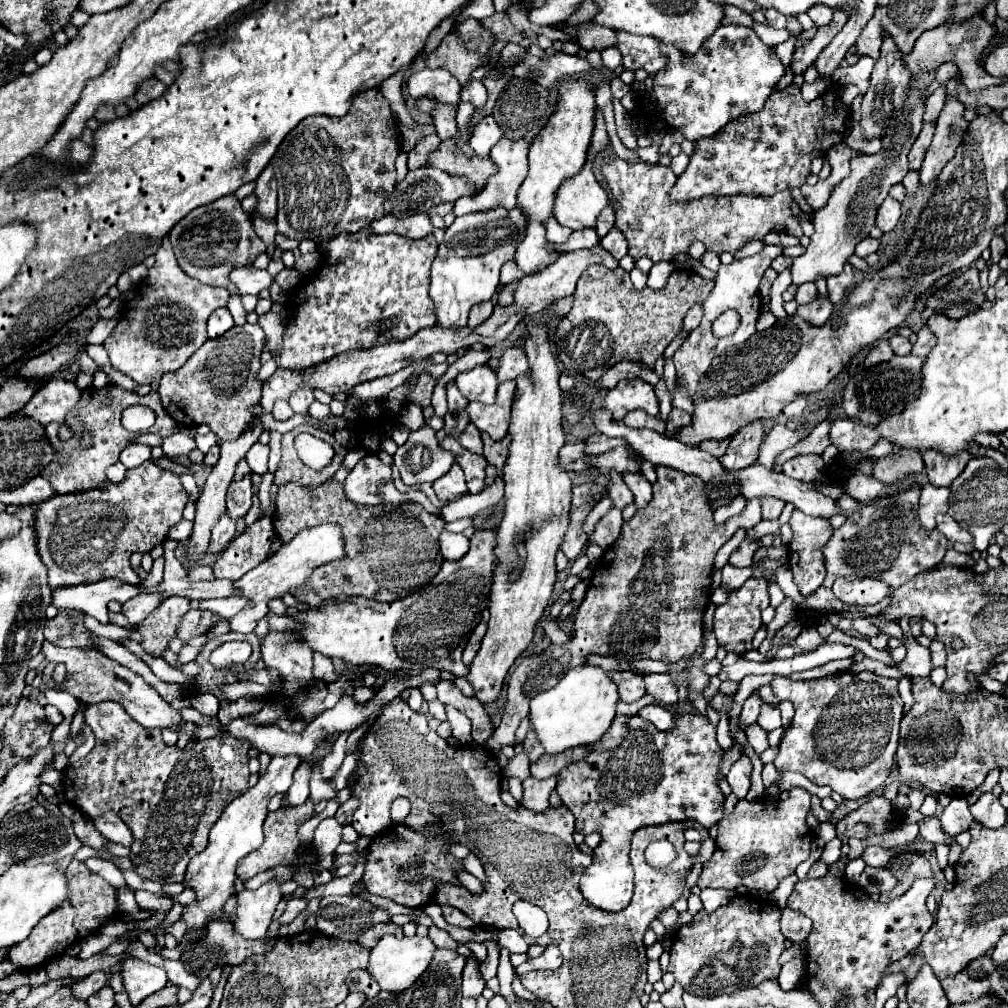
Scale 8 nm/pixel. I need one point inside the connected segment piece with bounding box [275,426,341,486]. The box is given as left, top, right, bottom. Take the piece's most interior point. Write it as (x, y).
(291, 469)

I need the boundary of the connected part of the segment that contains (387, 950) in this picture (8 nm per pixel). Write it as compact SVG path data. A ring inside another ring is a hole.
M385 934L377 946L371 950L371 958L367 964L367 972L369 976L381 986L381 990L387 992L401 992L405 988L409 988L429 966L431 958L435 952L435 944L425 936L413 936L413 938L401 938L397 940L393 934Z

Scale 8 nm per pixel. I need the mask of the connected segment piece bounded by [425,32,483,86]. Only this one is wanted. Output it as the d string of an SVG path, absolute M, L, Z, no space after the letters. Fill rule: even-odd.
M451 32L443 38L439 48L425 58L425 64L427 64L427 68L445 68L445 70L449 70L459 80L459 84L465 86L471 80L471 72L477 66L481 66L483 60L477 54L469 54L465 50L461 38Z

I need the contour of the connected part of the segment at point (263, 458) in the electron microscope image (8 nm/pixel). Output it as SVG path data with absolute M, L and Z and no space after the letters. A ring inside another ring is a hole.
M253 444L253 448L247 452L245 460L249 462L249 468L257 474L265 474L267 472L267 456L269 456L269 446L263 446L263 444Z

